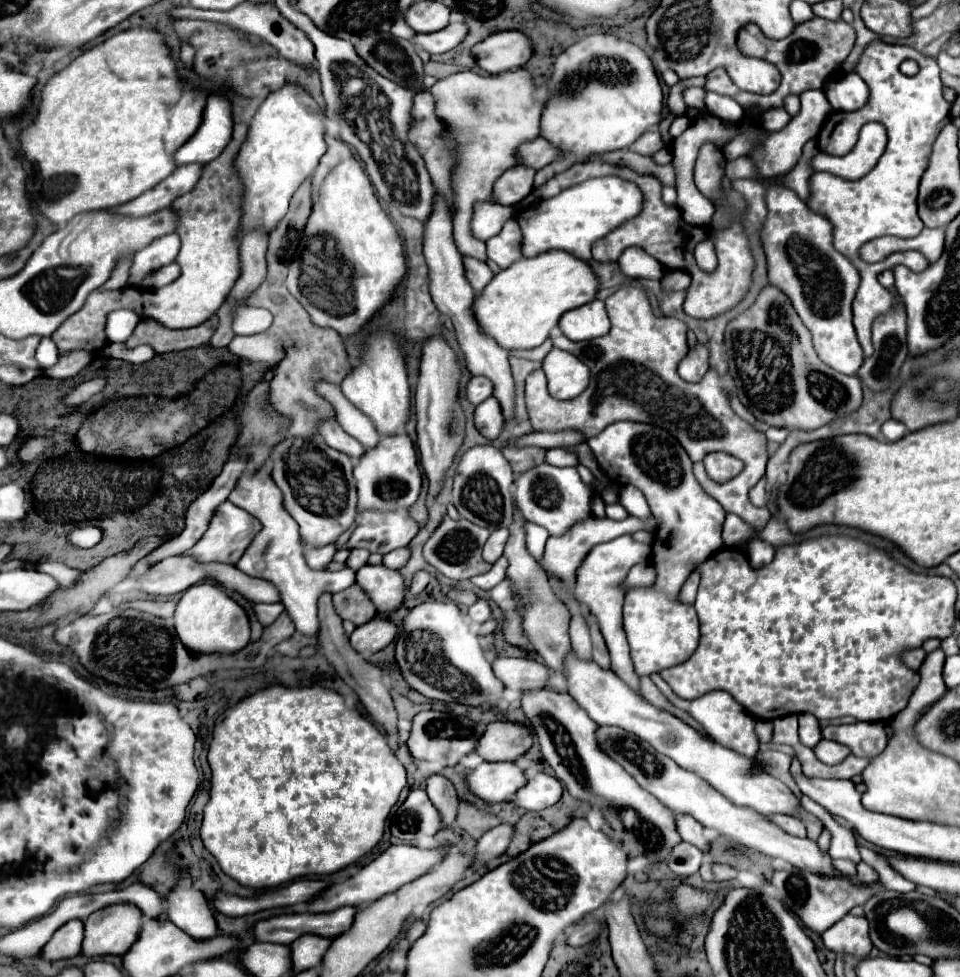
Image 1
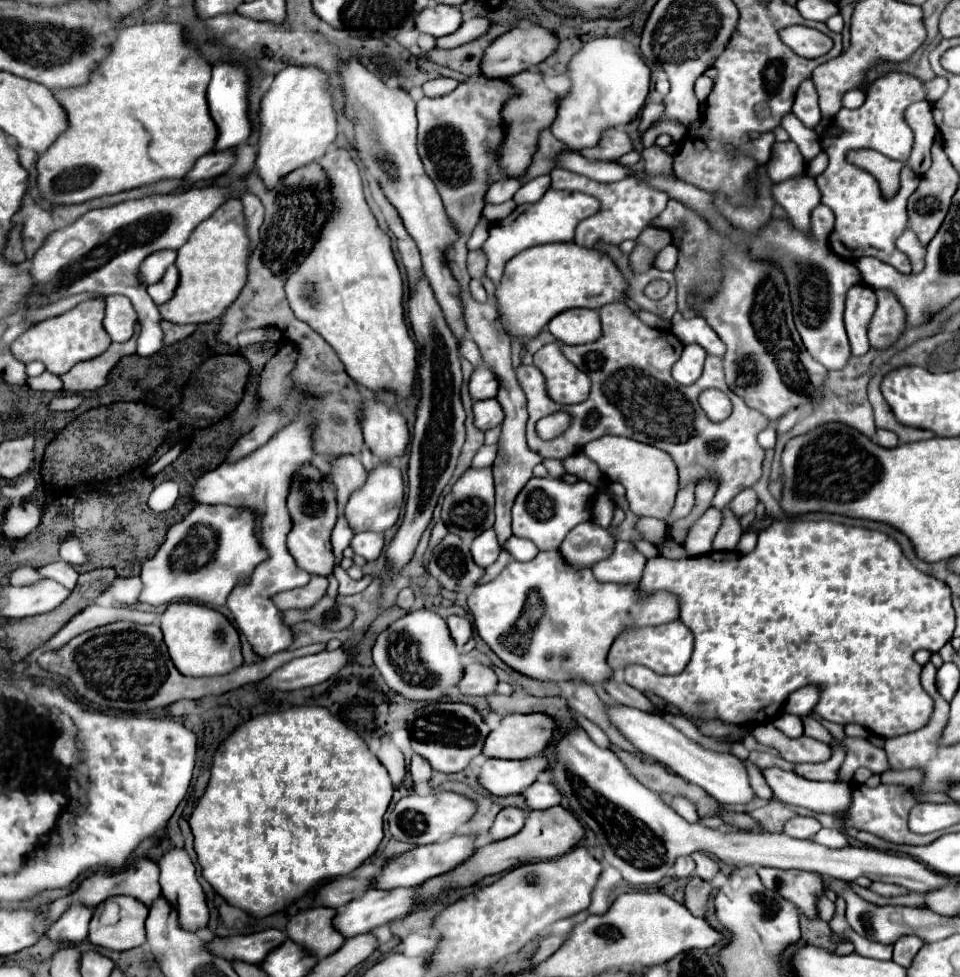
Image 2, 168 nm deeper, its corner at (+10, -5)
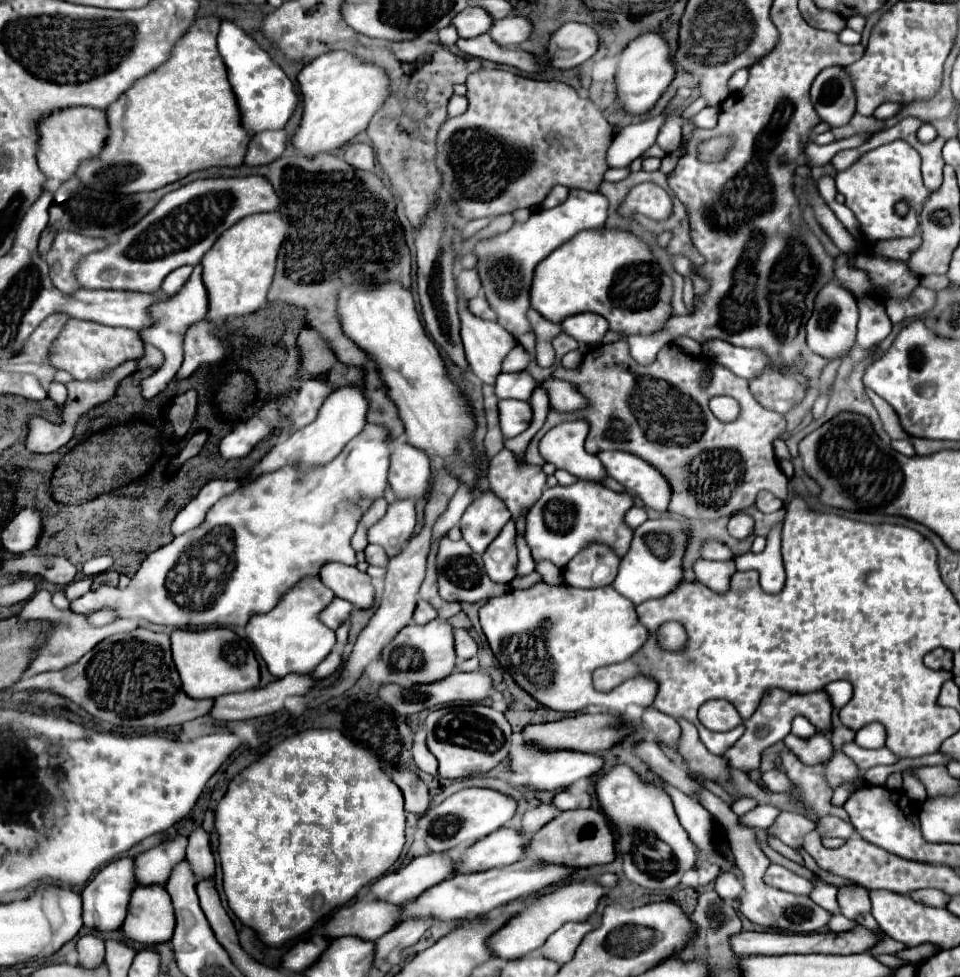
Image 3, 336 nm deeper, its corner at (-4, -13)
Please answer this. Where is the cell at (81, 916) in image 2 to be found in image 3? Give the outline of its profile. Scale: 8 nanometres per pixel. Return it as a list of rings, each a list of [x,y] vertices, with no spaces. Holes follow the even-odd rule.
[[[122,857],[112,861],[104,869],[96,873],[96,877],[84,887],[82,901],[84,901],[84,925],[90,929],[98,929],[102,933],[118,929],[126,919],[126,907],[130,903],[132,891],[138,887],[134,879],[134,857]]]

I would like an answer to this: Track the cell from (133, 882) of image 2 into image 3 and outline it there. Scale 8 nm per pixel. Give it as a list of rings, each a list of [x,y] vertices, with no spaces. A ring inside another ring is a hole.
[[[178,835],[174,839],[160,843],[154,849],[138,855],[136,857],[138,883],[140,885],[152,885],[152,883],[164,885],[170,877],[172,867],[184,859],[186,843],[188,843],[188,839],[184,835]]]

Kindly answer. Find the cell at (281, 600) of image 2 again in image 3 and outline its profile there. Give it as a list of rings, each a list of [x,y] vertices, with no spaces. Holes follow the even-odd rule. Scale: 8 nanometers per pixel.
[[[336,597],[336,599],[334,599],[334,601],[320,613],[320,619],[322,619],[324,625],[328,625],[330,629],[336,631],[336,629],[350,617],[352,609],[354,609],[352,603],[348,603],[348,601]]]

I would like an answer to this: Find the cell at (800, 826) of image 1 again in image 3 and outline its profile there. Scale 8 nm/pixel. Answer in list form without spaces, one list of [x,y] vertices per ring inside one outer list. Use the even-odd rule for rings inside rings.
[[[822,817],[820,823],[816,825],[820,837],[840,837],[840,839],[850,839],[854,833],[854,827],[846,823],[840,817]]]

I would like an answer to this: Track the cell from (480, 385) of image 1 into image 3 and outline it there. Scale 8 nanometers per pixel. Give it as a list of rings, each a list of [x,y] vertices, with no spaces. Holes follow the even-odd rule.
[[[528,371],[500,373],[498,381],[496,381],[496,395],[498,395],[498,399],[522,399],[522,401],[528,401],[536,387],[538,387],[538,383]]]

